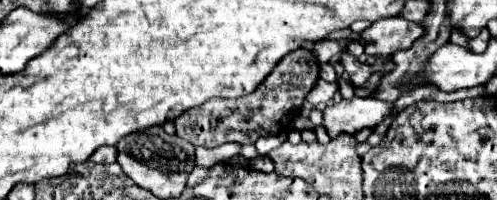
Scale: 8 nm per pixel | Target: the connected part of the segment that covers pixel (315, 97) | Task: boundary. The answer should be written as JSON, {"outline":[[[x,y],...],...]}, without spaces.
{"outline":[[[318,81],[314,85],[314,91],[310,91],[310,95],[306,95],[306,101],[314,103],[314,105],[326,103],[326,101],[332,99],[334,91],[336,91],[336,85],[326,85],[326,81]]]}

